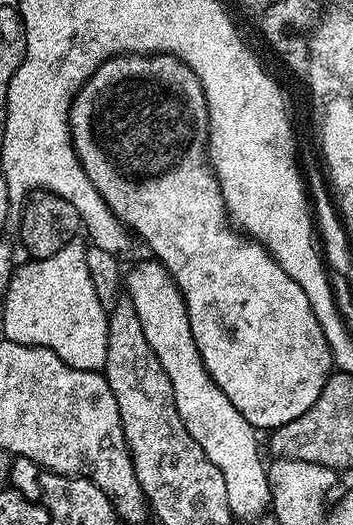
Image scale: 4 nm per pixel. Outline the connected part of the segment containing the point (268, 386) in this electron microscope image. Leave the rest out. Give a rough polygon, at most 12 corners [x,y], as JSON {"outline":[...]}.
{"outline":[[171,53],[111,57],[71,146],[167,268],[256,430],[317,403],[331,348],[236,231],[211,116]]}

